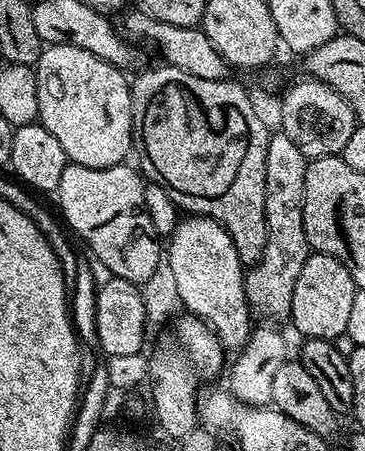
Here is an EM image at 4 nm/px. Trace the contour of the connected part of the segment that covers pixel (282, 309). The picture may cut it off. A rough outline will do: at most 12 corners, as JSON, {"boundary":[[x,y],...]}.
{"boundary":[[271,134],[264,161],[264,257],[245,272],[249,310],[285,320],[312,253],[307,157]]}

